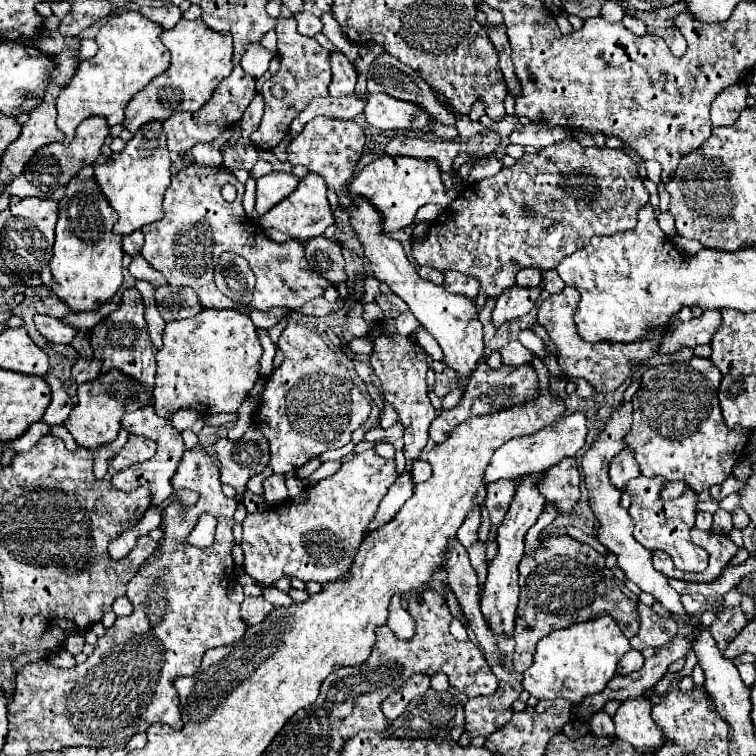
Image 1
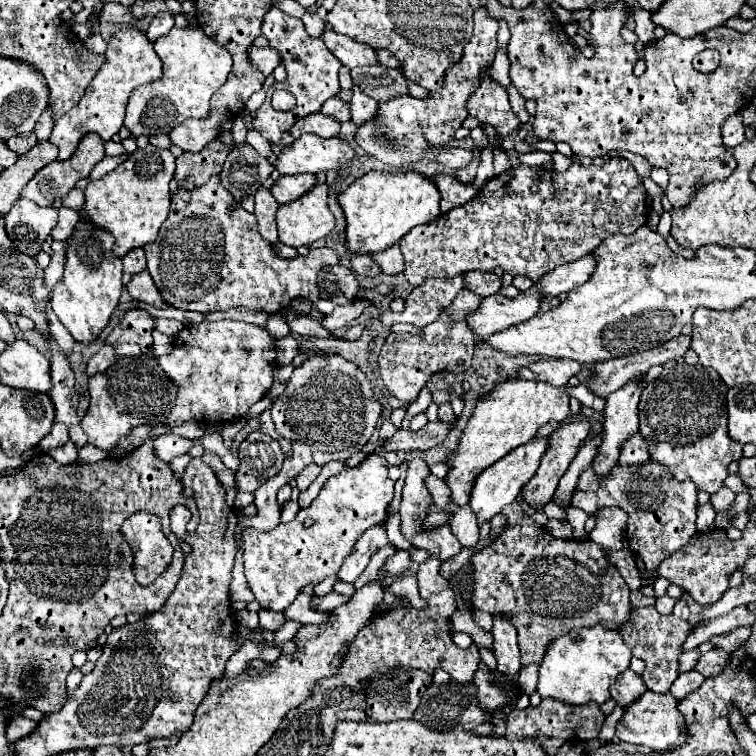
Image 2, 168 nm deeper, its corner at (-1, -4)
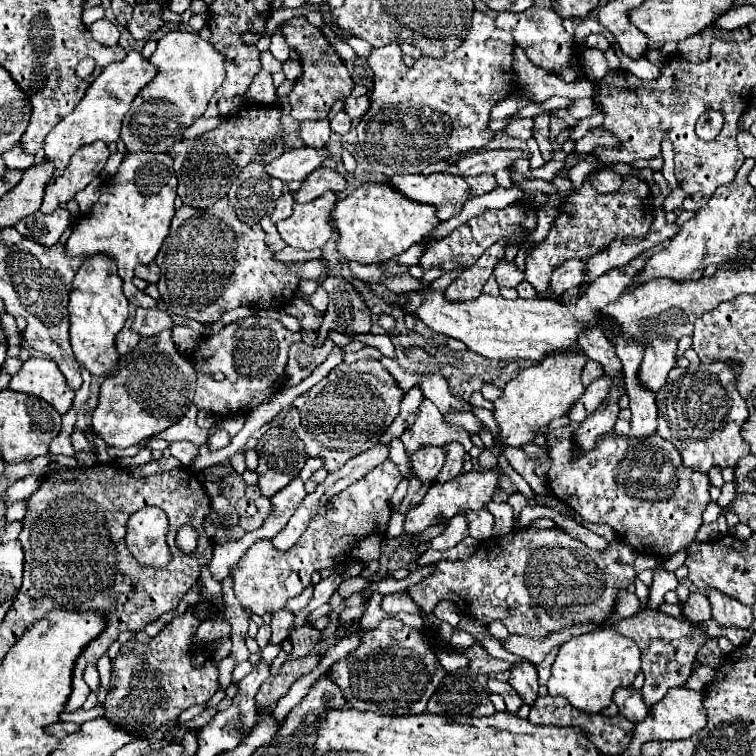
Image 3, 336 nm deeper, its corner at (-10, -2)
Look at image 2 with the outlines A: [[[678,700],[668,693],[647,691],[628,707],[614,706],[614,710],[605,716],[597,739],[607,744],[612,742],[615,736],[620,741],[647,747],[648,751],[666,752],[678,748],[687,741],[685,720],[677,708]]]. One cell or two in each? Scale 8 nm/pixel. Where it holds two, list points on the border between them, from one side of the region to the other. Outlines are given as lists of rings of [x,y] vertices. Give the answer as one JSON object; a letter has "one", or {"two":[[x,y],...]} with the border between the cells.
{"A":{"two":[[625,707],[615,724],[615,735]]}}

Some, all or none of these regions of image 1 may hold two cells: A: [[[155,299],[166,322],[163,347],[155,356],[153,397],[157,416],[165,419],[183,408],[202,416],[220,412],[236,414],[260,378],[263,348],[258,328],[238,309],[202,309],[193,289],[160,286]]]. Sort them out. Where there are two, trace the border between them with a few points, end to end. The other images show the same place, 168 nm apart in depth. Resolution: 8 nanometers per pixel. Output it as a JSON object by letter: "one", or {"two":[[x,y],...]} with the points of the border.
{"A":{"two":[[202,309],[196,315],[184,319],[171,320],[166,323]]}}

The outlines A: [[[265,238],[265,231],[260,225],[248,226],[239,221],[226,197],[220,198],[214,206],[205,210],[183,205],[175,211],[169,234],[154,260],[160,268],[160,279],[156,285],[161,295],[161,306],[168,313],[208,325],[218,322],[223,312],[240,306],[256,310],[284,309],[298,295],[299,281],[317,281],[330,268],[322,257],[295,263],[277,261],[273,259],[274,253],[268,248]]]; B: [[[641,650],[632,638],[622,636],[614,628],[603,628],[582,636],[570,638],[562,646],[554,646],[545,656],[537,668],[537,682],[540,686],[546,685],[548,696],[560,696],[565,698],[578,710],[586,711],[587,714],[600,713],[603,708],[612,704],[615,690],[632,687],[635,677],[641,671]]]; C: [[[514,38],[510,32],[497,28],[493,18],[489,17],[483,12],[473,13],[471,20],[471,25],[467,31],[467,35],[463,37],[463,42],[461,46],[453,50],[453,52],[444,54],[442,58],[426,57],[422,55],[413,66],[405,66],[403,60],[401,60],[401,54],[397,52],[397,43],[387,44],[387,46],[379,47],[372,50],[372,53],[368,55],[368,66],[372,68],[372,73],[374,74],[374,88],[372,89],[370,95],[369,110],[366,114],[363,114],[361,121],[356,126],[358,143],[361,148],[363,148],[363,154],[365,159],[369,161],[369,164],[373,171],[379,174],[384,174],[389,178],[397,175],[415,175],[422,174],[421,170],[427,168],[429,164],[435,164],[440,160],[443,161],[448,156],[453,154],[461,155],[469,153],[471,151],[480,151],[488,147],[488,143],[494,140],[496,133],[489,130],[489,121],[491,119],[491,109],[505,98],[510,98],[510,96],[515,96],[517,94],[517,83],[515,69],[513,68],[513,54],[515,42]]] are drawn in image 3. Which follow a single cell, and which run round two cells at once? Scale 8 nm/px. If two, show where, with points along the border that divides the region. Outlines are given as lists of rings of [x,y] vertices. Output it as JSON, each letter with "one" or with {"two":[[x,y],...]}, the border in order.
{"A":"one","B":{"two":[[559,647],[555,659],[550,666],[550,676],[546,680],[546,684]]},"C":"one"}

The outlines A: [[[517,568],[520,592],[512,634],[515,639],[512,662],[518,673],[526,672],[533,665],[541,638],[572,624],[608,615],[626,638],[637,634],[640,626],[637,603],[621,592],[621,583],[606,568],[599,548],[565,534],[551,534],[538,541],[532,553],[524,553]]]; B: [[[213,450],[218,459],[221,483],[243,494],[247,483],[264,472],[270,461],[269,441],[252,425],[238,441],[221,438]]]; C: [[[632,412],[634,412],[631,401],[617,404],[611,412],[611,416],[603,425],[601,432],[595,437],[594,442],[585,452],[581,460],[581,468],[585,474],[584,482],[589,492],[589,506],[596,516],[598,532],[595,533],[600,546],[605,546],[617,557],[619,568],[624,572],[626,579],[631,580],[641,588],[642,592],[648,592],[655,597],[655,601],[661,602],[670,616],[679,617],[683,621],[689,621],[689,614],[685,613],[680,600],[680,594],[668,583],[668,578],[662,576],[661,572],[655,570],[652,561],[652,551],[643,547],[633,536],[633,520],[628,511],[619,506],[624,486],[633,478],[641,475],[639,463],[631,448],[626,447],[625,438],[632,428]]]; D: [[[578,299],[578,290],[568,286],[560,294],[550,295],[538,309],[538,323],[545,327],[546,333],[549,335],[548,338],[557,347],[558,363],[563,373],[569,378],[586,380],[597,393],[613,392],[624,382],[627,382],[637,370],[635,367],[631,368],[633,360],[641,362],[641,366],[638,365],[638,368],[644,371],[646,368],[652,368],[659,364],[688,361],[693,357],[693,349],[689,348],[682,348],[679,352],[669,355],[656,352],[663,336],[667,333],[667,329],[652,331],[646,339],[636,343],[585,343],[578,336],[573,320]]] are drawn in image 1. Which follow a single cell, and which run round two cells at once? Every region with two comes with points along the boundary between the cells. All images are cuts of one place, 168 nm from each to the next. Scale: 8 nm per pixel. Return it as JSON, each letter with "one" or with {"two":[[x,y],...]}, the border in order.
{"A":"one","B":"one","C":{"two":[[626,447],[612,459],[608,466],[610,481],[622,491]]},"D":"one"}

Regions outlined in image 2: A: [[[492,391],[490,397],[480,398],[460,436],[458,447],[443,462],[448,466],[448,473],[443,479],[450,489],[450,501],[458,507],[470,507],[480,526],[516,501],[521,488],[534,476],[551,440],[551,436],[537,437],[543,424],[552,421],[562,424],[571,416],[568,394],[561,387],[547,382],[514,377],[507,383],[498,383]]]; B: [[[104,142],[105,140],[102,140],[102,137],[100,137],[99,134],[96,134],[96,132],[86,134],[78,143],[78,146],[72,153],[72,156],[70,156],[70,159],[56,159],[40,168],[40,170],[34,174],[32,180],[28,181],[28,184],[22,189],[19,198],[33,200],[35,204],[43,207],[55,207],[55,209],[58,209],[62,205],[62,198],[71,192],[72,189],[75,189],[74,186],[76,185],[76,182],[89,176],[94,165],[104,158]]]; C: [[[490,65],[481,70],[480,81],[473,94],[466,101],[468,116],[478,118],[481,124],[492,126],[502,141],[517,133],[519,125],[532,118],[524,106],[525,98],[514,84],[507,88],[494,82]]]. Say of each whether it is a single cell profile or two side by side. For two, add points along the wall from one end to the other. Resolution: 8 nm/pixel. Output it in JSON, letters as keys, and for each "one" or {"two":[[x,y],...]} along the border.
{"A":{"two":[[536,437],[508,451],[488,465],[475,478],[470,489],[469,506]]},"B":"one","C":{"two":[[506,88],[511,110],[521,123]]}}

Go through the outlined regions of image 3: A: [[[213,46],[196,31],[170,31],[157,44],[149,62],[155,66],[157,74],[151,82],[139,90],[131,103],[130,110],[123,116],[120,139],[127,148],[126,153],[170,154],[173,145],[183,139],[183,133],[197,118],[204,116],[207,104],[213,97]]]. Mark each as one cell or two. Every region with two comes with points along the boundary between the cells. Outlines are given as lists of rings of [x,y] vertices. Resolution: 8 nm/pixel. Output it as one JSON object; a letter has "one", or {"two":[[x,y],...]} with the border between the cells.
{"A":"one"}

